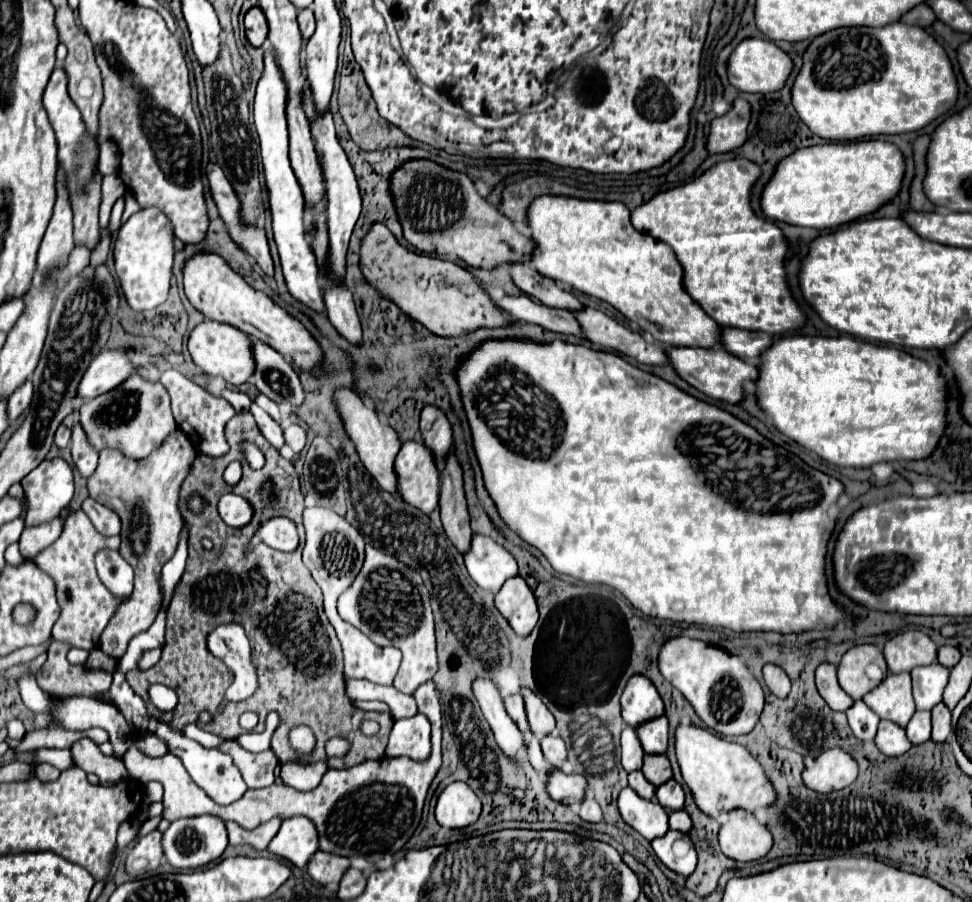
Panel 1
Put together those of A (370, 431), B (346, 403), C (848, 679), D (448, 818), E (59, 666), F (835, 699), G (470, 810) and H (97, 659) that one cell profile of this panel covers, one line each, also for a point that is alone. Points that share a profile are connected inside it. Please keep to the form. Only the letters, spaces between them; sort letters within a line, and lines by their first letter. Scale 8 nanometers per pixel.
A B
C
D G
E
F
H

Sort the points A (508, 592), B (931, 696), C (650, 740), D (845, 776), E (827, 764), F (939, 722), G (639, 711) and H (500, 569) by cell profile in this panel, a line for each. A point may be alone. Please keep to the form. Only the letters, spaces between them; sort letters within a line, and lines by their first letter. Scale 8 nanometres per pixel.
A
B
C
D E
F
G
H

